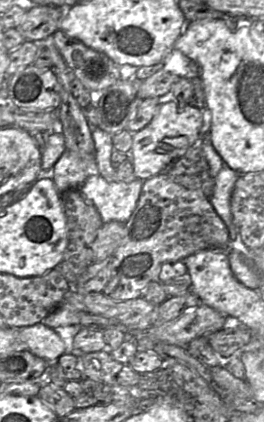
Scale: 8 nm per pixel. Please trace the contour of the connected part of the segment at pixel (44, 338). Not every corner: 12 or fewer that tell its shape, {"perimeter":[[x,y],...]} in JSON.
{"perimeter":[[42,322],[18,329],[25,348],[47,362],[65,354],[64,341]]}

